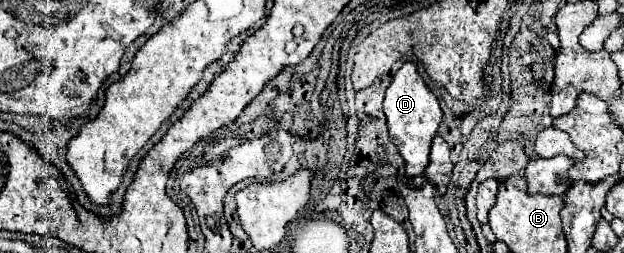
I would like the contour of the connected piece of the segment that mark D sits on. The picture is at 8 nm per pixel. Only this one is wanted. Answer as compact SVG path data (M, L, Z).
M405 62L393 76L393 82L389 84L385 92L385 102L383 102L383 112L387 116L387 126L389 126L389 136L391 142L399 148L399 154L405 160L405 170L409 176L419 176L429 164L429 150L431 150L431 140L437 134L439 122L441 122L441 108L435 98L435 94L427 88L423 78L417 72L417 66L413 62Z

